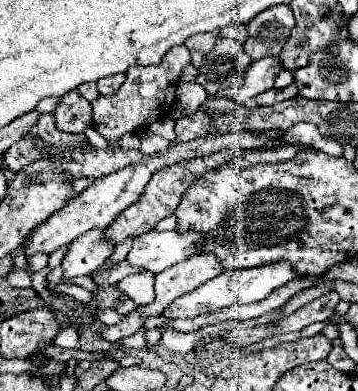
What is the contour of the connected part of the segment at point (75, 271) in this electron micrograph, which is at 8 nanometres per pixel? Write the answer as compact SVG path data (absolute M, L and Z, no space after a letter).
M88 230L68 246L62 260L64 278L90 276L112 254L112 250L114 246L104 240L102 230Z

